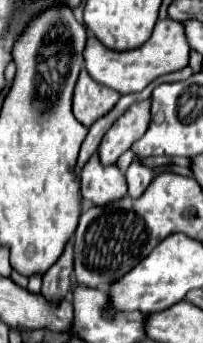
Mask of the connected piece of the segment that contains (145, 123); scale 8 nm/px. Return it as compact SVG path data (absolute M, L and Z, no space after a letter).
M151 99L133 103L103 135L99 145L99 157L101 163L111 165L119 159L121 153L125 153L149 127L151 119Z

